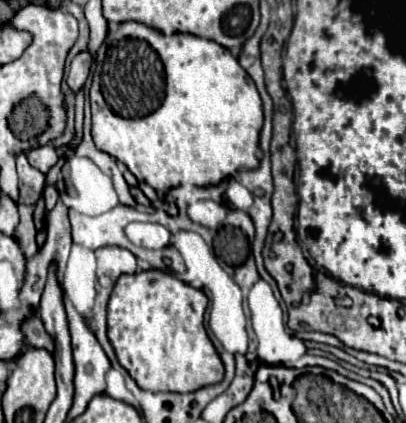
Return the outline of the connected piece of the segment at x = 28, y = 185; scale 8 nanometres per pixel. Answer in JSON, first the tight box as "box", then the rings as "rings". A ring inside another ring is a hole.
{"box":[16,154,46,204],"rings":[[[20,154],[16,158],[16,166],[18,166],[18,176],[20,176],[18,204],[36,204],[42,198],[46,176],[28,164],[26,154]]]}

